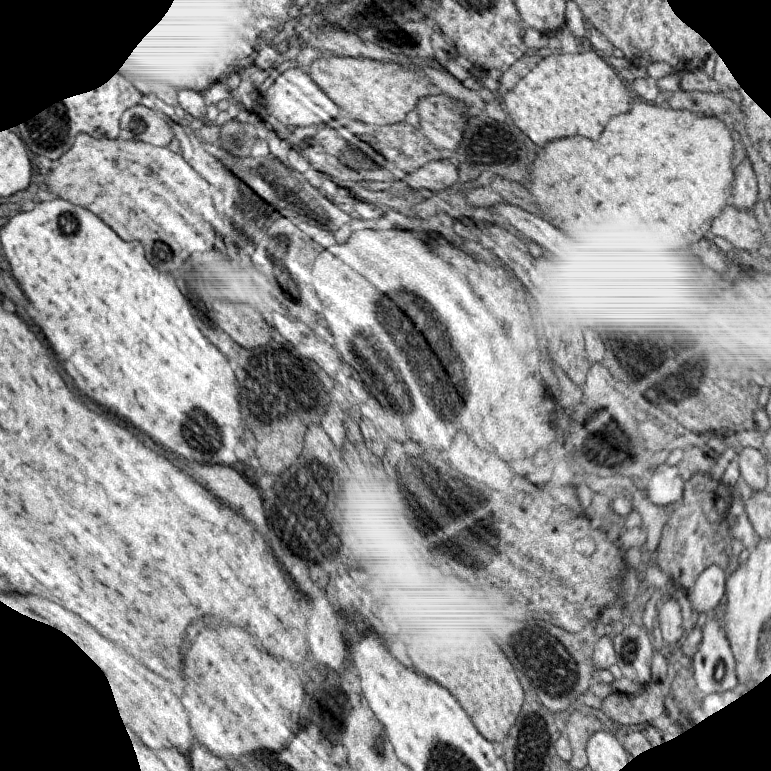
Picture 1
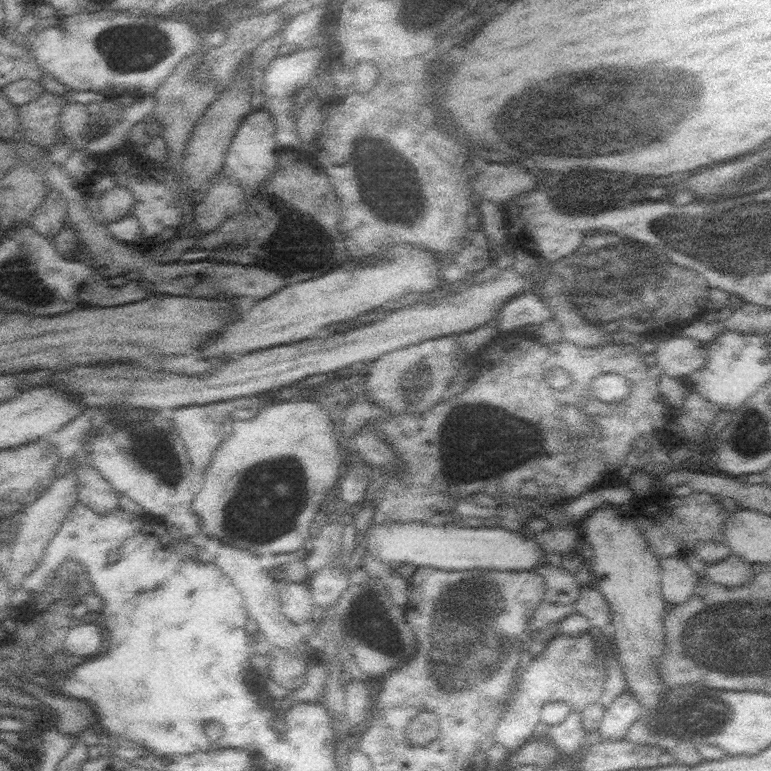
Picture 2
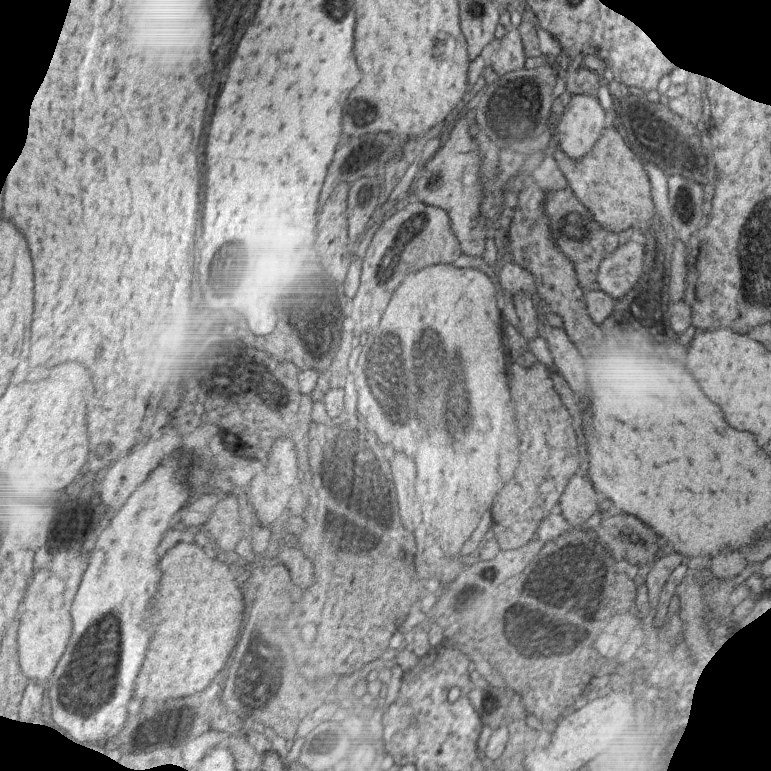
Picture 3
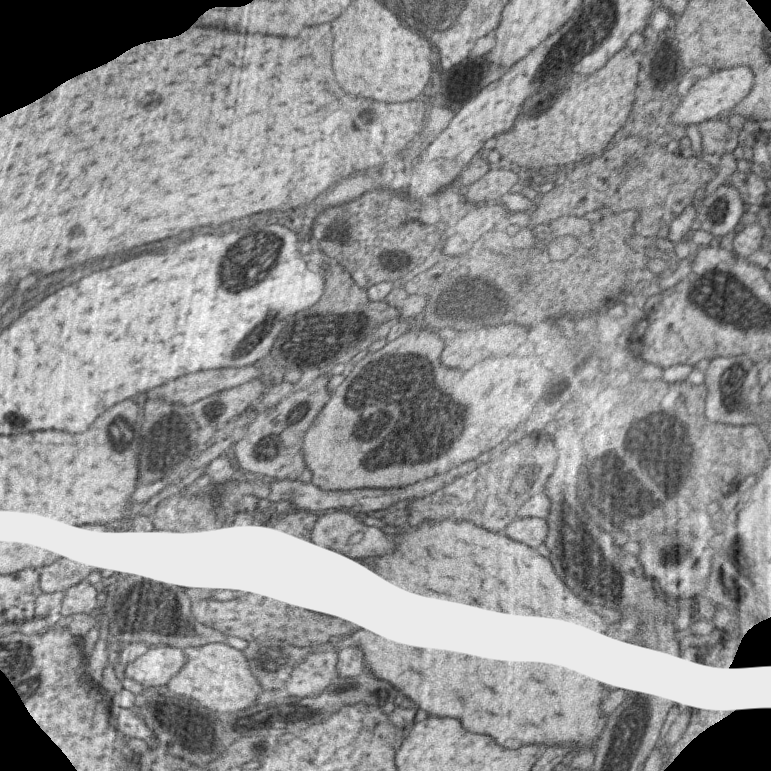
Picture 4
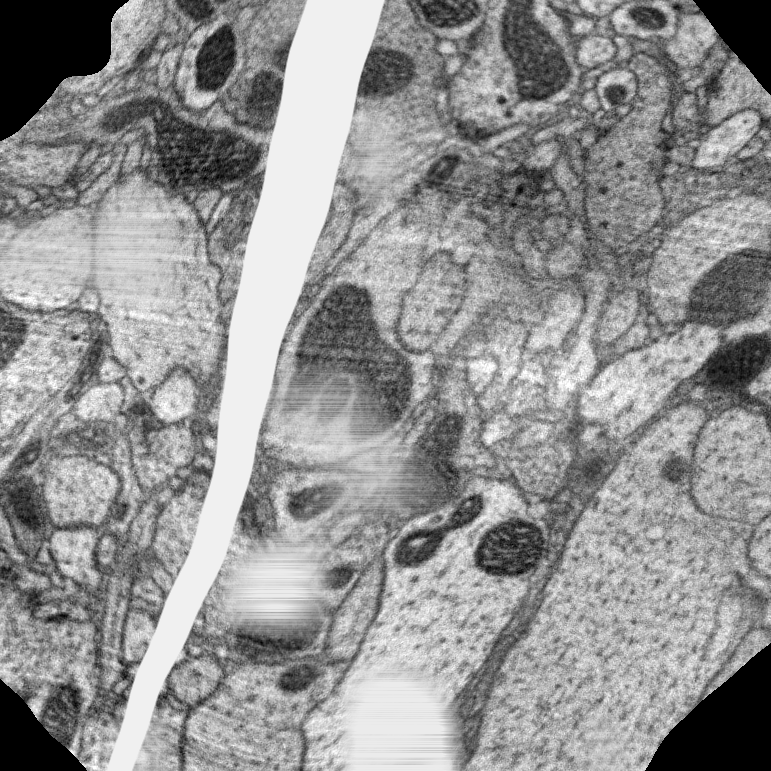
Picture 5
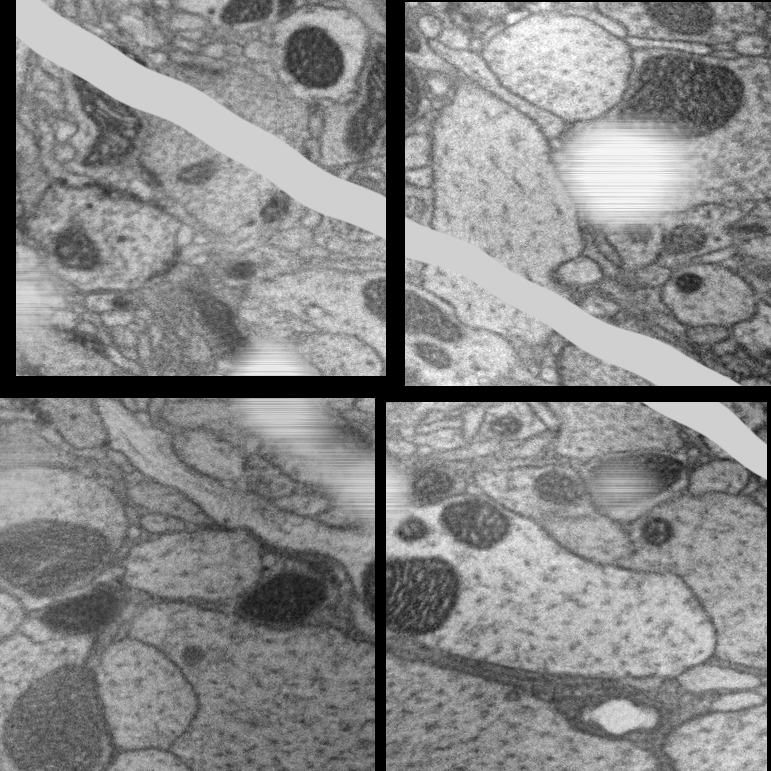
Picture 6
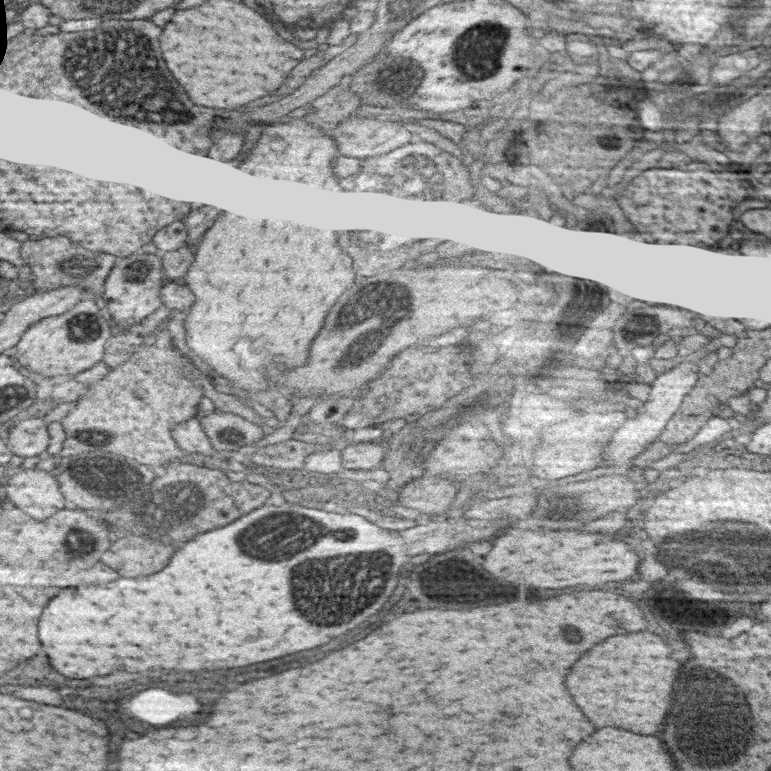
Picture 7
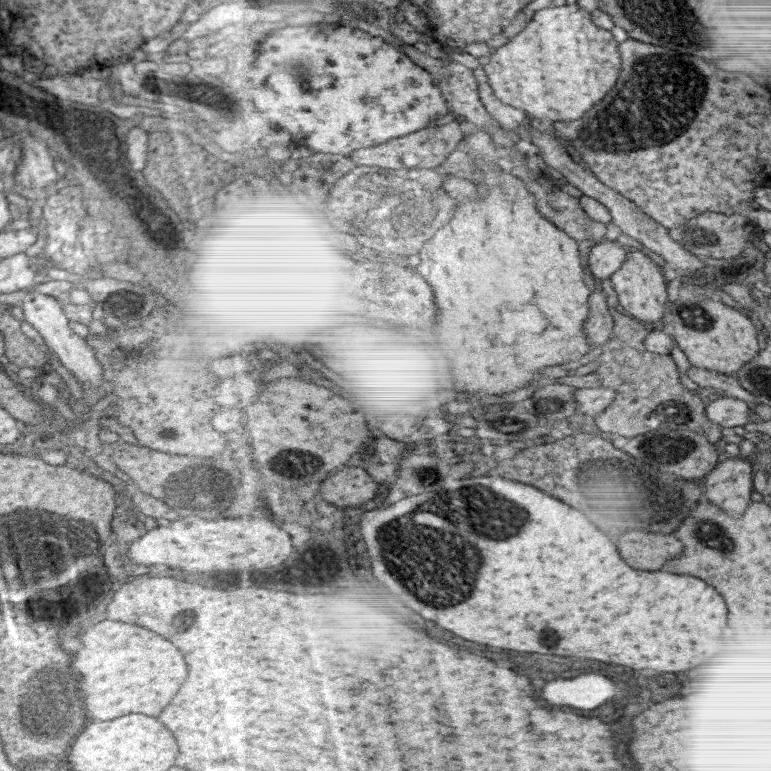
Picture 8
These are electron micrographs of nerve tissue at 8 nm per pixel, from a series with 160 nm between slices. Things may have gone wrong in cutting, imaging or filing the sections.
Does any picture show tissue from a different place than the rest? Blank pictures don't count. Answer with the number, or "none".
2

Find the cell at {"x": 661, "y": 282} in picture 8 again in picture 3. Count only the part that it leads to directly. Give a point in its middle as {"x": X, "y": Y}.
{"x": 617, "y": 273}

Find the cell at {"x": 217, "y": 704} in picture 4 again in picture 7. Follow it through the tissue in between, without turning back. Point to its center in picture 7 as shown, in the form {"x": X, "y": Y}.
{"x": 65, "y": 344}

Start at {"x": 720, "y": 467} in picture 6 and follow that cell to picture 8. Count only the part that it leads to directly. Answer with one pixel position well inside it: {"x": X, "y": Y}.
{"x": 730, "y": 487}

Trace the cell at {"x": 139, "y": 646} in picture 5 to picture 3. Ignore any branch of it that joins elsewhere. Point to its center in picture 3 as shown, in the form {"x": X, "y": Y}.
{"x": 509, "y": 54}

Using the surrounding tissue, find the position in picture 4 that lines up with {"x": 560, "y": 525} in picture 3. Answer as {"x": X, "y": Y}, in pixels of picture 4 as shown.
{"x": 547, "y": 500}

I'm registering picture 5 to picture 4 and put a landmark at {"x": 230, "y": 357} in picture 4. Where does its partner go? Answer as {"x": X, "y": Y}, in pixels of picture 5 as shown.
{"x": 408, "y": 554}

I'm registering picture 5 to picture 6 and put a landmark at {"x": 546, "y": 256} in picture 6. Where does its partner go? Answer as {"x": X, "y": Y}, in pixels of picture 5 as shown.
{"x": 166, "y": 379}

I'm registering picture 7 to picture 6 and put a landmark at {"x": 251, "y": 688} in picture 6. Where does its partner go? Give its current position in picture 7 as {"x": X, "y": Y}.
{"x": 495, "y": 657}

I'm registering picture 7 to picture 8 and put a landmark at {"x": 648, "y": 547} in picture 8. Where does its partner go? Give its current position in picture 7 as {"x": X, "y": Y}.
{"x": 117, "y": 568}

